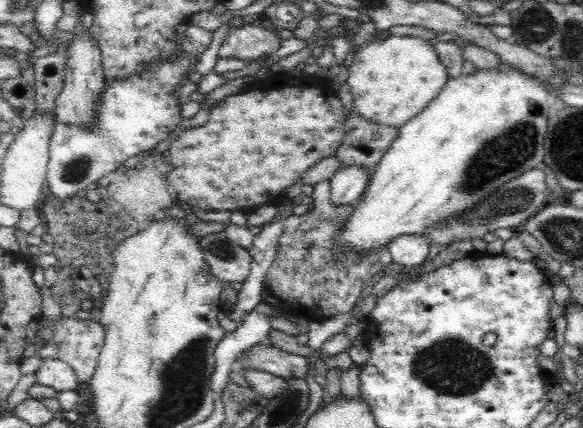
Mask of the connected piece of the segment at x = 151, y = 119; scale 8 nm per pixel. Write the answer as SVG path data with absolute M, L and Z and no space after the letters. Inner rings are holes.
M189 24L182 44L185 57L164 59L141 75L132 75L119 81L105 81L105 89L97 106L97 119L91 129L56 122L49 142L50 156L46 172L46 182L54 199L60 203L66 202L76 196L76 192L86 190L92 182L96 183L108 172L114 172L129 158L154 148L181 129L179 98L172 90L184 84L182 72L188 66L187 55L201 55L208 48L212 33Z

